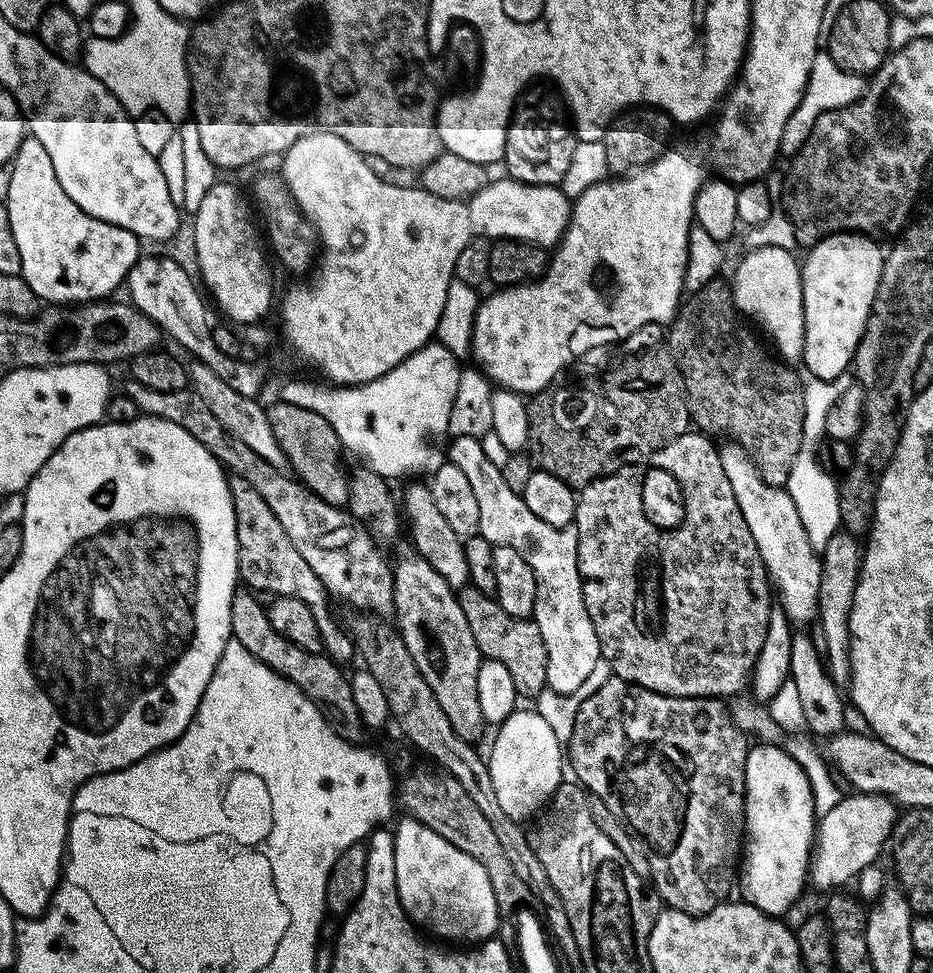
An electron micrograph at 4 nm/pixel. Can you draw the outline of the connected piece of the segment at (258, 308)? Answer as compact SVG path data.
M218 182L212 187L210 194L202 198L202 206L198 206L194 213L196 264L200 267L201 278L204 279L203 287L211 303L216 303L229 316L227 319L236 326L263 321L263 316L274 308L272 276L268 273L269 257L266 255L261 233L260 236L256 233L256 228L248 217L249 201L245 197L244 200L234 185Z

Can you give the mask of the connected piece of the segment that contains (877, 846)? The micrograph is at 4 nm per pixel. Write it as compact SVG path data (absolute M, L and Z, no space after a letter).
M853 791L852 796L841 795L838 806L827 809L819 817L816 826L816 843L810 857L810 884L816 888L832 888L828 890L840 890L850 885L865 868L875 865L880 856L880 851L885 851L889 843L892 828L898 819L897 805L893 804L886 796L875 796L869 792Z

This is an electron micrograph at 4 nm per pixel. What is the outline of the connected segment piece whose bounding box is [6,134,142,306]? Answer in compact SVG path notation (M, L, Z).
M25 135L24 141L10 161L10 190L6 201L10 214L10 230L14 230L14 242L18 242L18 254L22 258L20 275L34 290L41 301L52 306L87 306L111 297L116 287L128 279L128 272L142 256L141 241L130 230L114 226L105 220L86 214L62 190L62 182L54 174L50 154L42 150L42 142L32 135Z

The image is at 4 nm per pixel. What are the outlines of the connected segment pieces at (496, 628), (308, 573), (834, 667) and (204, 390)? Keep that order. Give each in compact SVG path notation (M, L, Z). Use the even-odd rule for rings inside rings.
M465 586L459 589L460 605L470 622L470 634L478 646L481 657L485 660L502 662L514 682L517 697L535 698L548 687L546 674L546 642L538 630L535 619L514 618L502 610L502 606L493 597L482 594L477 588Z
M228 476L228 489L234 502L234 518L236 519L236 537L238 538L238 558L240 559L239 579L244 580L249 589L257 593L272 592L273 597L289 596L298 598L310 606L310 614L314 614L314 622L318 622L318 632L322 634L322 646L325 656L330 657L334 663L347 666L352 656L357 655L355 643L342 625L336 621L334 613L328 609L330 593L323 582L310 570L310 562L294 550L294 542L290 542L290 534L282 530L282 522L274 518L274 510L266 506L262 494L250 486L250 482L241 476Z
M843 530L836 532L826 542L826 550L819 553L820 589L816 599L816 615L820 624L822 655L828 672L837 686L847 685L852 678L850 670L850 606L854 606L854 590L860 577L862 544L855 536ZM824 639L824 644L823 640Z
M202 363L191 365L190 387L198 394L198 398L202 398L202 402L206 402L206 406L210 406L210 414L214 414L214 418L218 418L218 422L222 422L222 426L226 426L226 430L230 430L230 434L238 438L238 442L250 446L250 450L254 450L254 454L258 454L258 458L262 458L270 466L281 470L288 468L288 459L286 454L282 454L282 446L278 446L278 438L274 438L274 430L270 430L268 413L263 403L260 405L251 395L226 386L209 366Z

